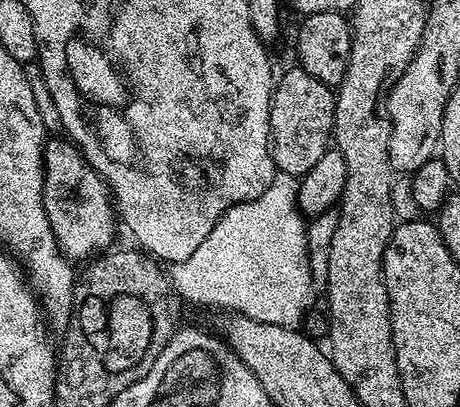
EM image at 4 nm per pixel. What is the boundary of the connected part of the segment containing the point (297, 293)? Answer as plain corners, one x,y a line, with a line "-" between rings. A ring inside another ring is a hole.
281,172
275,173
272,184
264,188
260,196
251,202
241,202
224,216
208,232
204,244
188,256
188,260
173,263
168,274
182,294
198,306
215,306
218,312
243,314
252,320
260,320
264,324
280,324
297,327
311,313
314,302
314,274
310,271
310,242
306,239
307,219
298,208
297,177

